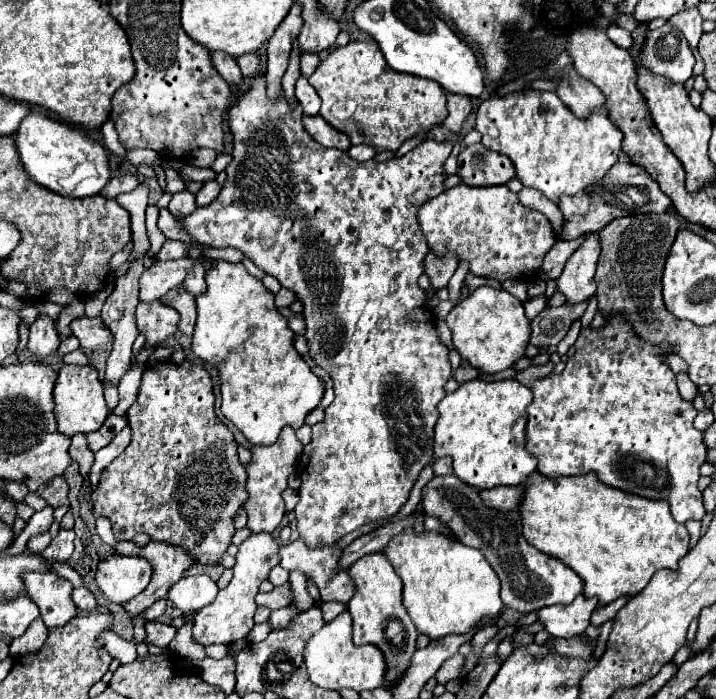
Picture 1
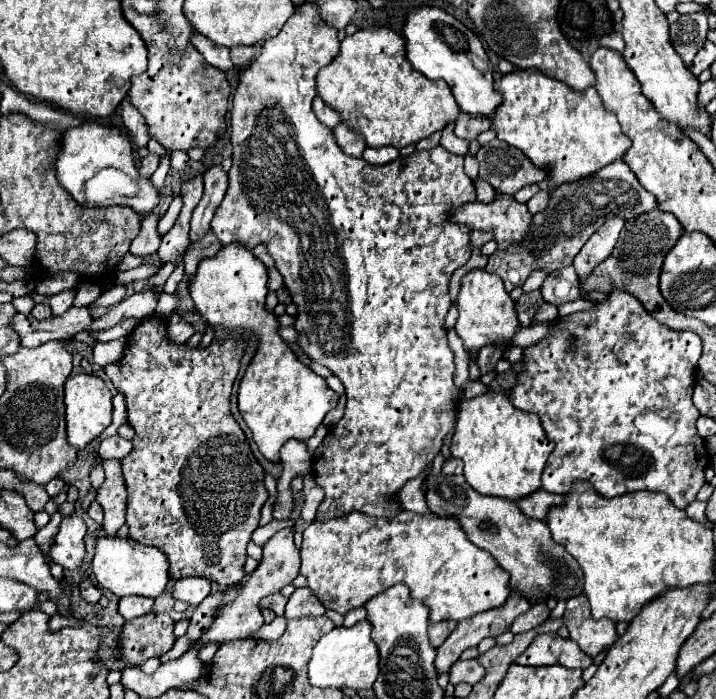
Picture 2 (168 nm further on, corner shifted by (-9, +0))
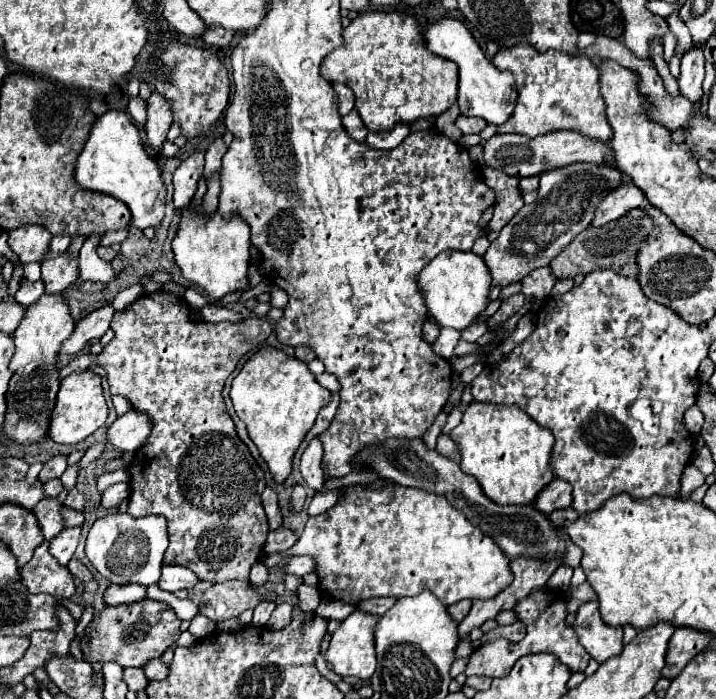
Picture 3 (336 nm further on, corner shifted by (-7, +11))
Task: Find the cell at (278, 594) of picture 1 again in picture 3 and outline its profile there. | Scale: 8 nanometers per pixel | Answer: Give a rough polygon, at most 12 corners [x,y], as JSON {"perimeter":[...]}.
{"perimeter":[[241,581],[211,585],[199,609],[211,621],[239,617],[263,599]]}

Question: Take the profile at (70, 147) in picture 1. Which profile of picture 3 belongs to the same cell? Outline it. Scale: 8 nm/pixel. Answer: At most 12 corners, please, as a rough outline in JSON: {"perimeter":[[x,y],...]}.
{"perimeter":[[123,111],[97,117],[77,159],[81,187],[123,201],[143,231],[165,183]]}

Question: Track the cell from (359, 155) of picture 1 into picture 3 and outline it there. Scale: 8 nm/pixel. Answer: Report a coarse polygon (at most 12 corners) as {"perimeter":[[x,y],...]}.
{"perimeter":[[407,123],[367,135],[367,145],[393,149],[409,135]]}

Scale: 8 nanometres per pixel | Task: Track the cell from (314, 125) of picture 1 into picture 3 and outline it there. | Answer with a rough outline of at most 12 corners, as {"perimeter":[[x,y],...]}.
{"perimeter":[[357,109],[343,117],[347,133],[363,143],[369,129]]}

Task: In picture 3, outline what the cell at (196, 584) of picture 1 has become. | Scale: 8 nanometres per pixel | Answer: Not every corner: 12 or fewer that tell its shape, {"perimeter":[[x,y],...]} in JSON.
{"perimeter":[[163,565],[157,585],[173,593],[199,579],[191,569]]}

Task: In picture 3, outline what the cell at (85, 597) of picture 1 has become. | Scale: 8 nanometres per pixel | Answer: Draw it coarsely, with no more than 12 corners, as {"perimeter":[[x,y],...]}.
{"perimeter":[[73,557],[69,561],[69,571],[81,579],[93,579],[91,571]]}

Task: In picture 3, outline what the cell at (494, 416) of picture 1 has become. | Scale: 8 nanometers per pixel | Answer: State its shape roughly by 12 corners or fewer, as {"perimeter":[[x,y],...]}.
{"perimeter":[[473,401],[449,435],[497,505],[555,479],[551,431],[517,405]]}

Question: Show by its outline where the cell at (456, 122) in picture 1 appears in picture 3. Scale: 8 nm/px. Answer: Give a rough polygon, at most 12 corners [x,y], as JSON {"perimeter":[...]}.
{"perimeter":[[459,115],[455,125],[463,133],[481,133],[485,121]]}

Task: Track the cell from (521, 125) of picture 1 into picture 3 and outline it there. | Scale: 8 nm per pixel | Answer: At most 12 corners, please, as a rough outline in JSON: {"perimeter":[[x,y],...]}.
{"perimeter":[[523,43],[491,61],[519,89],[497,133],[567,129],[609,143],[589,57]]}

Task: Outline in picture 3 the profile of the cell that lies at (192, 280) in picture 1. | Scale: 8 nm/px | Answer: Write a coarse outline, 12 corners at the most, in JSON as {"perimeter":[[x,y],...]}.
{"perimeter":[[217,137],[205,155],[205,179],[221,169],[227,151],[223,137]]}

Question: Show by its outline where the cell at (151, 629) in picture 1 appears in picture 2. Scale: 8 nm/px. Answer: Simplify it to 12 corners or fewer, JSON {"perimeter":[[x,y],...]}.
{"perimeter":[[169,614],[129,620],[121,632],[121,656],[143,664],[173,642]]}

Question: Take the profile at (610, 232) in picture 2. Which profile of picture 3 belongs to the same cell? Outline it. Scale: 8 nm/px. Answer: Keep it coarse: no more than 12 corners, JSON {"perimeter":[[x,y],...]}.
{"perimeter":[[629,179],[603,197],[593,225],[611,223],[645,197]]}

